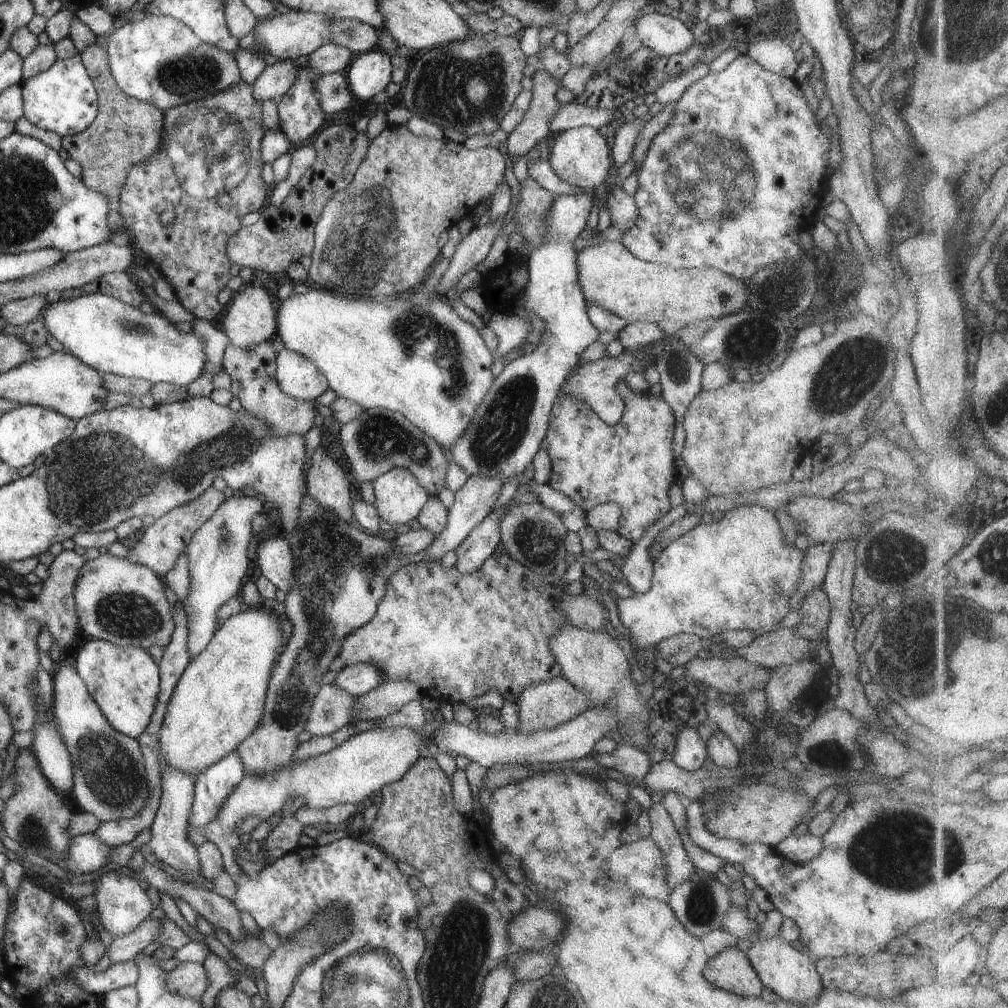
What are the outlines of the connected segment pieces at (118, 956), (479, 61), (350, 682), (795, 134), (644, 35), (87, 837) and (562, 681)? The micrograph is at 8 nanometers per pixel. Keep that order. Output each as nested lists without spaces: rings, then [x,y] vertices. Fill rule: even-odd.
[[[146,918],[136,930],[125,936],[114,937],[105,954],[112,965],[135,960],[135,957],[160,934],[160,930],[162,930],[160,920]]]
[[[496,32],[474,33],[474,36],[468,36],[462,42],[448,42],[444,46],[436,46],[423,52],[409,70],[403,86],[402,100],[413,116],[424,118],[435,126],[442,126],[444,131],[453,128],[468,134],[468,137],[479,133],[492,136],[492,132],[500,127],[500,122],[510,113],[515,99],[522,91],[521,80],[524,78],[525,66],[526,56],[515,36],[500,36]]]
[[[358,662],[340,670],[333,684],[352,696],[360,697],[371,692],[383,681],[382,670],[374,662]]]
[[[748,54],[740,55],[728,64],[722,72],[706,74],[704,78],[696,80],[674,106],[674,115],[670,123],[666,124],[659,134],[654,136],[638,172],[639,186],[635,199],[639,209],[638,220],[632,228],[628,228],[622,238],[622,244],[641,260],[667,265],[673,268],[688,269],[717,269],[732,274],[740,280],[748,280],[758,270],[776,264],[778,260],[792,260],[798,258],[803,250],[799,244],[790,238],[789,231],[794,228],[802,230],[812,226],[823,214],[822,198],[827,185],[826,169],[829,164],[830,136],[821,131],[821,123],[815,118],[816,112],[811,110],[802,92],[801,86],[794,78],[784,78],[766,70],[750,58]]]
[[[661,13],[642,14],[634,20],[636,35],[644,47],[670,57],[690,49],[693,34],[678,18]]]
[[[82,834],[71,838],[68,856],[62,860],[61,866],[68,875],[96,872],[105,865],[110,852],[111,846],[98,840],[94,834]]]
[[[565,677],[552,678],[548,682],[538,682],[526,686],[517,698],[518,716],[520,716],[520,726],[516,731],[524,734],[532,734],[542,728],[556,728],[560,724],[565,724],[568,720],[582,714],[588,709],[588,696],[578,690],[574,684],[570,684]]]

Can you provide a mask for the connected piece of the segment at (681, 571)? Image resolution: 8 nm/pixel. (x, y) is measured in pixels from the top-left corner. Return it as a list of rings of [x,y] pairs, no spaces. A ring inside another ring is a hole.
[[[748,505],[727,508],[722,520],[712,519],[706,524],[699,523],[660,552],[652,564],[652,585],[648,592],[637,593],[630,598],[618,598],[610,582],[603,580],[597,561],[571,552],[565,556],[568,568],[563,580],[572,584],[585,575],[594,579],[606,592],[610,592],[616,600],[620,620],[628,629],[636,648],[644,656],[649,656],[652,644],[658,645],[674,634],[692,634],[709,640],[715,634],[726,634],[730,630],[750,630],[759,637],[777,629],[778,624],[791,612],[790,596],[794,594],[802,578],[805,552],[792,543],[787,544],[785,538],[774,511]]]

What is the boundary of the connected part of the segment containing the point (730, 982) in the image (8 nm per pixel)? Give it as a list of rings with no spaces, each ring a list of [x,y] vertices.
[[[736,947],[724,948],[712,958],[702,958],[702,962],[706,962],[704,976],[712,986],[724,988],[740,996],[761,998],[761,979],[751,967],[744,951]]]

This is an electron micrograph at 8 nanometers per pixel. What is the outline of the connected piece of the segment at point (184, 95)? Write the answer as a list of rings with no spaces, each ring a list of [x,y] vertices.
[[[145,14],[142,20],[124,24],[108,36],[106,50],[118,87],[128,96],[164,111],[184,102],[196,102],[241,82],[235,54],[202,42],[184,22],[166,15]]]

